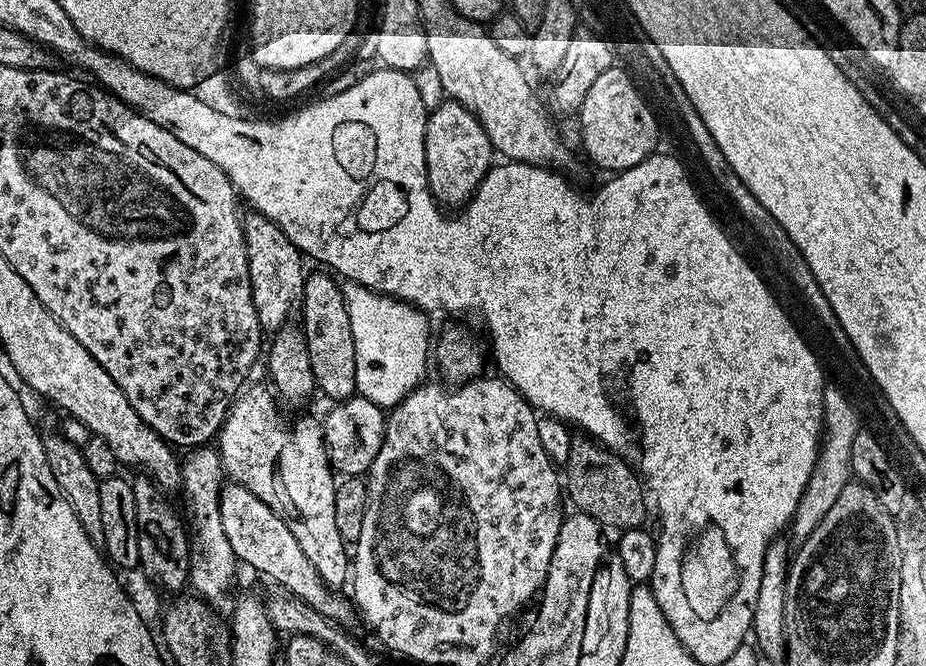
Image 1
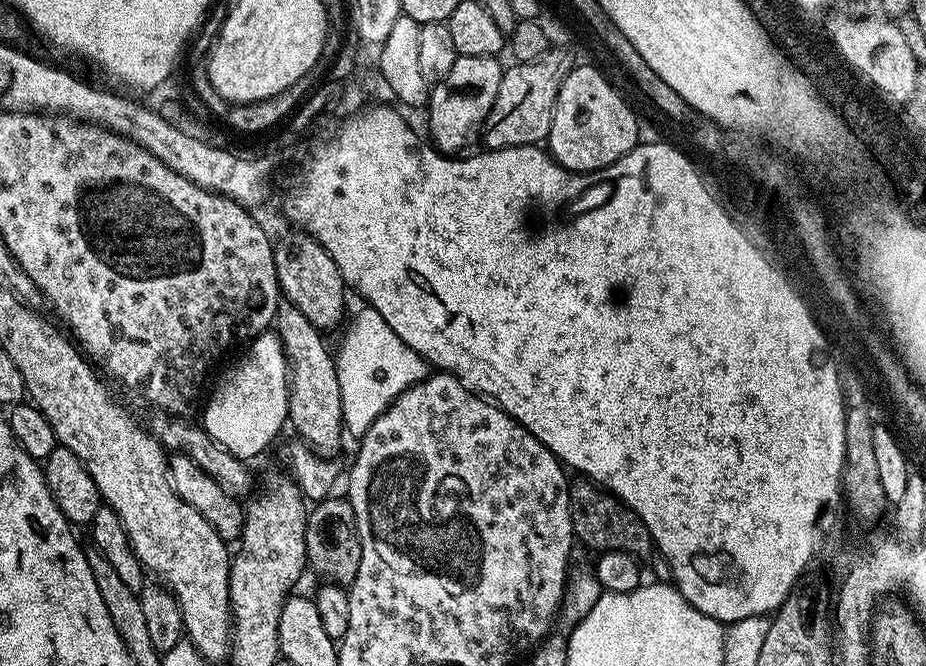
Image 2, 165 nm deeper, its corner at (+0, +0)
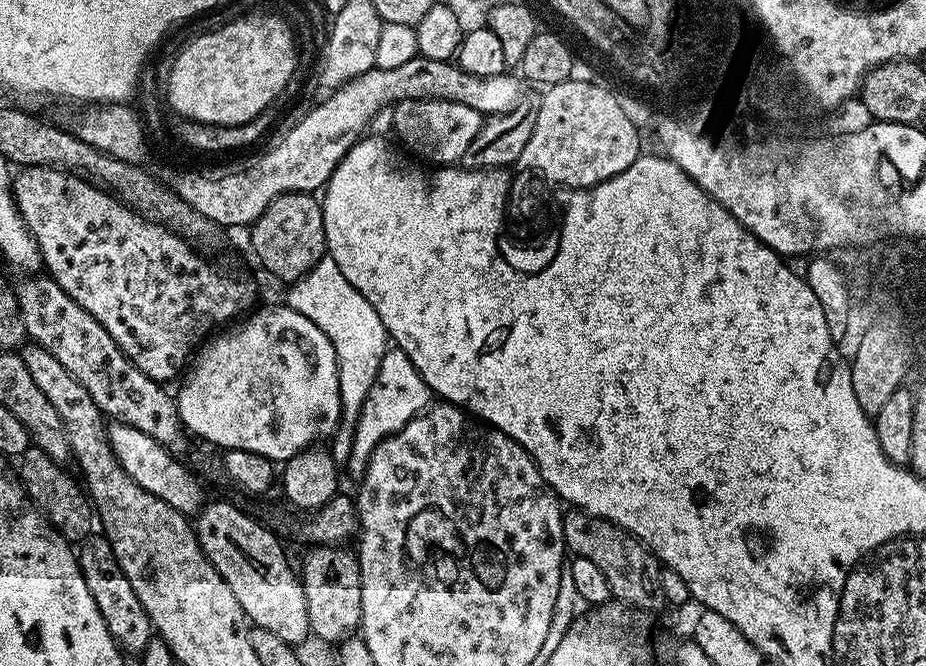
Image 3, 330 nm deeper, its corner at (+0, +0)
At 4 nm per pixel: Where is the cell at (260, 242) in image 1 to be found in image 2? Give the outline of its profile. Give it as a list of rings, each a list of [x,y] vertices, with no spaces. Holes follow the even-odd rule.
[[[287,302],[281,303],[276,312],[274,331],[280,337],[284,347],[284,357],[288,359],[288,371],[290,373],[290,391],[288,394],[288,418],[291,427],[296,427],[296,432],[301,441],[311,448],[318,456],[325,458],[335,457],[340,448],[340,435],[345,435],[346,429],[342,418],[342,390],[338,390],[338,370],[333,349],[324,345],[321,329],[312,325],[294,305]]]

